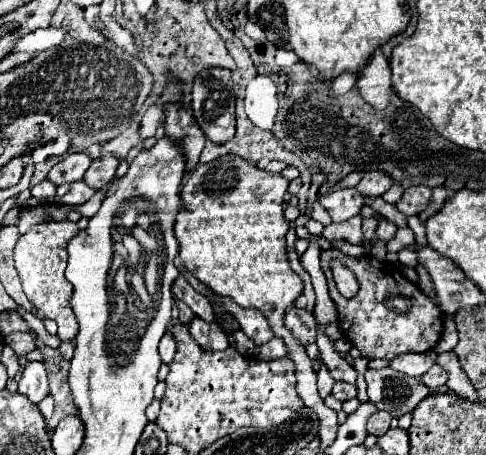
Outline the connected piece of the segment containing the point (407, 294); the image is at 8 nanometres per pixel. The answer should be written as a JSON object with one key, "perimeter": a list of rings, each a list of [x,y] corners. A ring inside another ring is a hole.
{"perimeter":[[[337,249],[321,251],[321,267],[329,283],[329,295],[339,311],[339,325],[345,337],[361,351],[361,355],[369,359],[391,361],[403,353],[425,353],[429,349],[435,349],[443,331],[441,311],[431,297],[427,297],[415,283],[405,279],[399,267],[391,265],[389,261],[379,261],[371,255],[355,259],[343,255]],[[331,261],[341,261],[355,273],[359,281],[359,291],[355,297],[347,299],[339,293],[331,271]]]}

